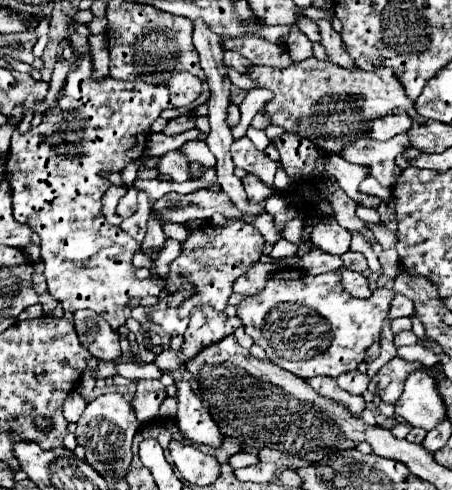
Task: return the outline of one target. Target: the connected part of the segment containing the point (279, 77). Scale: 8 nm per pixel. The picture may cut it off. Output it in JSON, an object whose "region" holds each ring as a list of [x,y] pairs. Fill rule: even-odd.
{"region":[[[310,56],[302,62],[292,62],[286,68],[250,66],[246,76],[256,82],[256,88],[268,88],[274,94],[274,98],[264,104],[260,114],[270,118],[276,126],[310,138],[312,144],[324,154],[340,156],[342,150],[354,144],[356,138],[366,138],[372,118],[368,118],[364,110],[378,110],[378,117],[405,111],[412,119],[426,122],[425,118],[414,112],[414,102],[406,100],[406,94],[390,68],[380,66],[366,72],[360,68],[342,68]]]}

